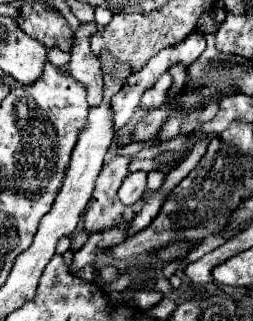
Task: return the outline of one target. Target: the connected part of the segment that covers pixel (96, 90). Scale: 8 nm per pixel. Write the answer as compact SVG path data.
M95 22L81 24L77 28L71 50L71 64L69 64L71 76L83 82L87 88L89 106L97 106L103 100L103 76L101 76L99 58L93 54L89 46L89 36L93 36L93 32L97 32Z

